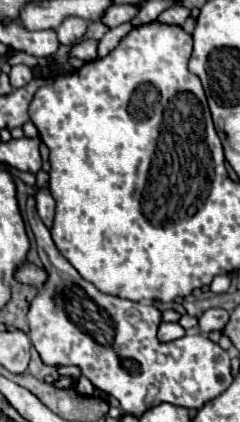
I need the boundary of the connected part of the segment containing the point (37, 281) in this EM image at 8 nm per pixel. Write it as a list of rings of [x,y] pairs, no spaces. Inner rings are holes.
[[[23,264],[17,268],[17,280],[23,284],[31,284],[35,288],[41,288],[47,282],[47,272],[43,268],[37,268],[33,264]]]

